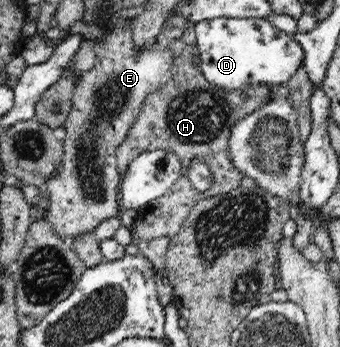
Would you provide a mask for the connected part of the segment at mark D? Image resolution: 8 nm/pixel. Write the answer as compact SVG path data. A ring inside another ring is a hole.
M214 17L212 19L204 19L198 21L194 25L194 31L196 35L196 40L198 40L197 46L199 47L199 63L198 67L202 68L202 76L207 80L207 83L213 87L218 87L223 91L228 91L229 93L244 93L248 87L271 87L276 88L278 86L286 85L288 81L294 76L294 73L298 72L298 69L304 63L305 57L301 46L292 39L292 36L289 36L286 32L281 31L279 28L276 28L270 20L262 18L233 18L233 17Z

